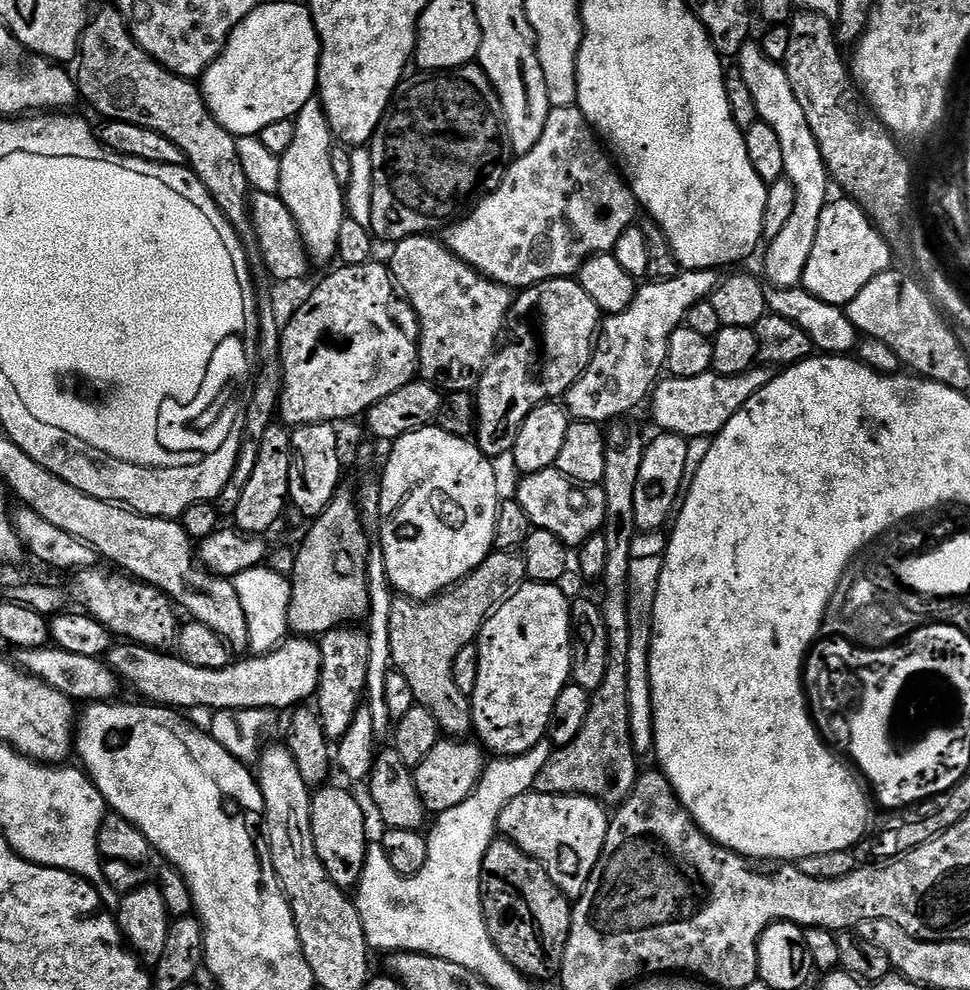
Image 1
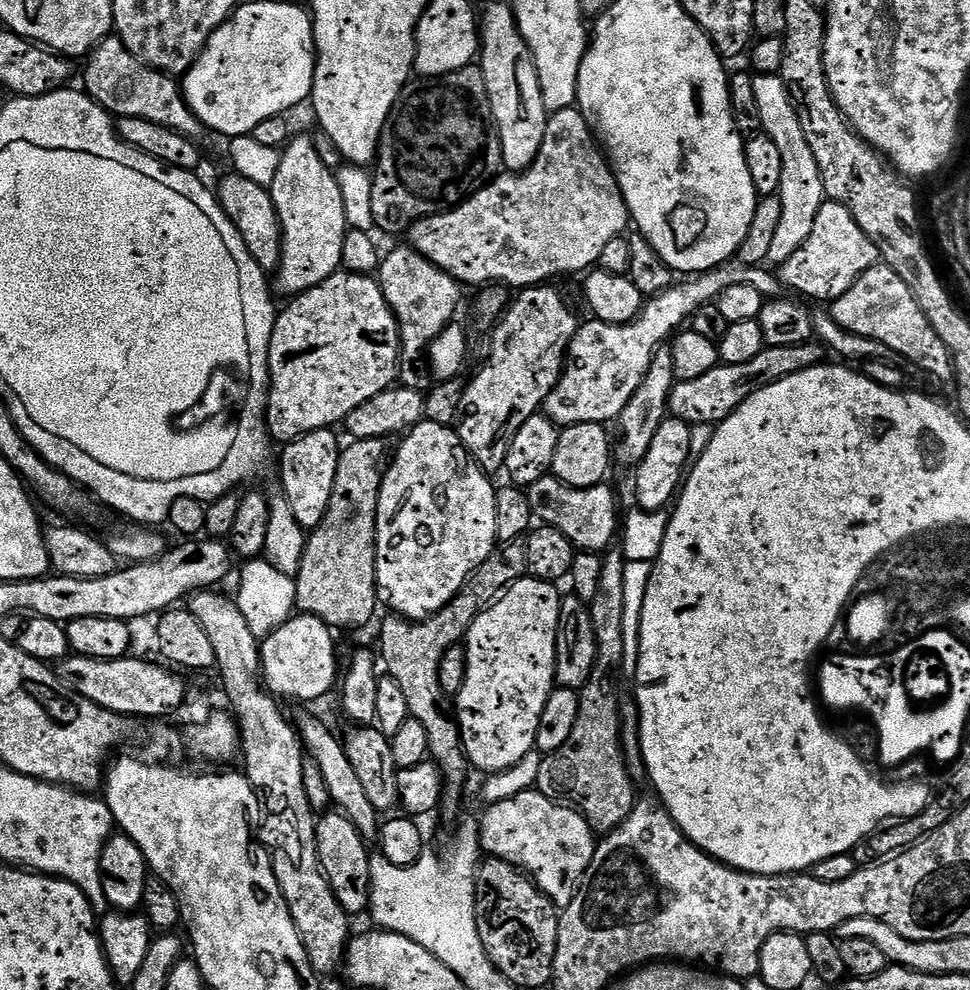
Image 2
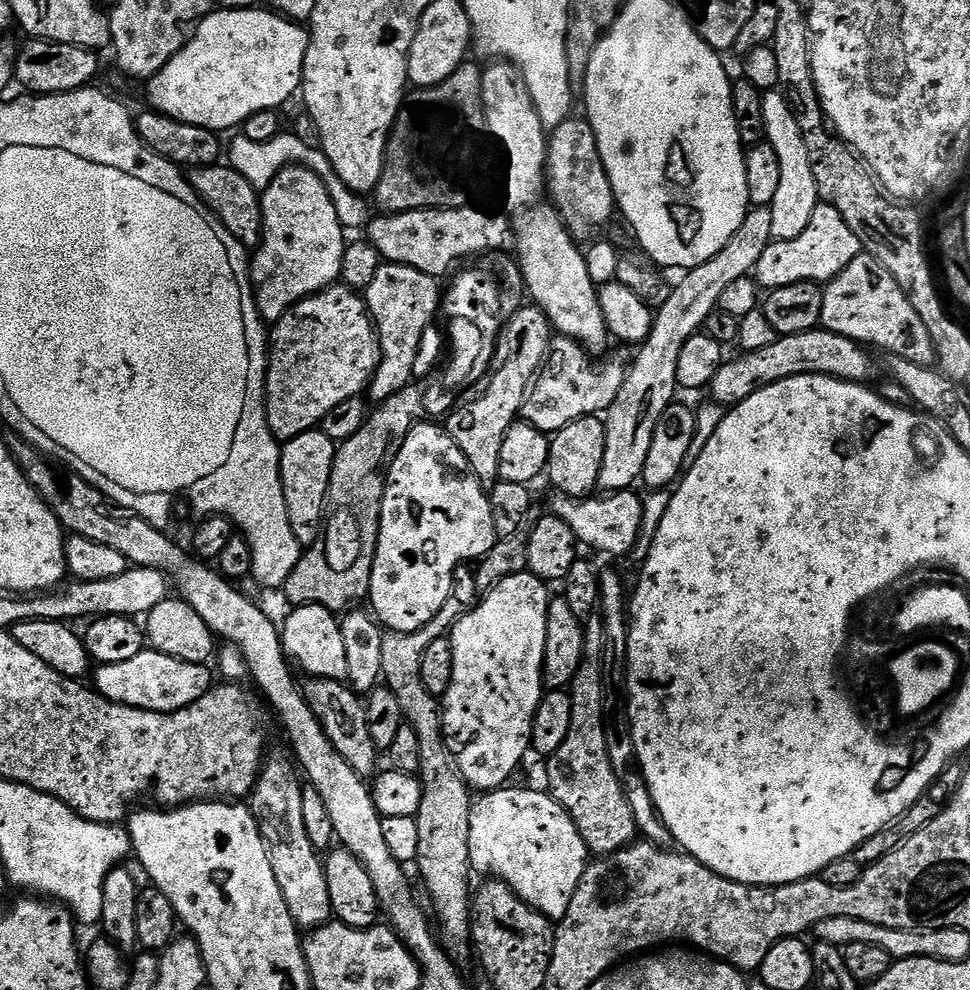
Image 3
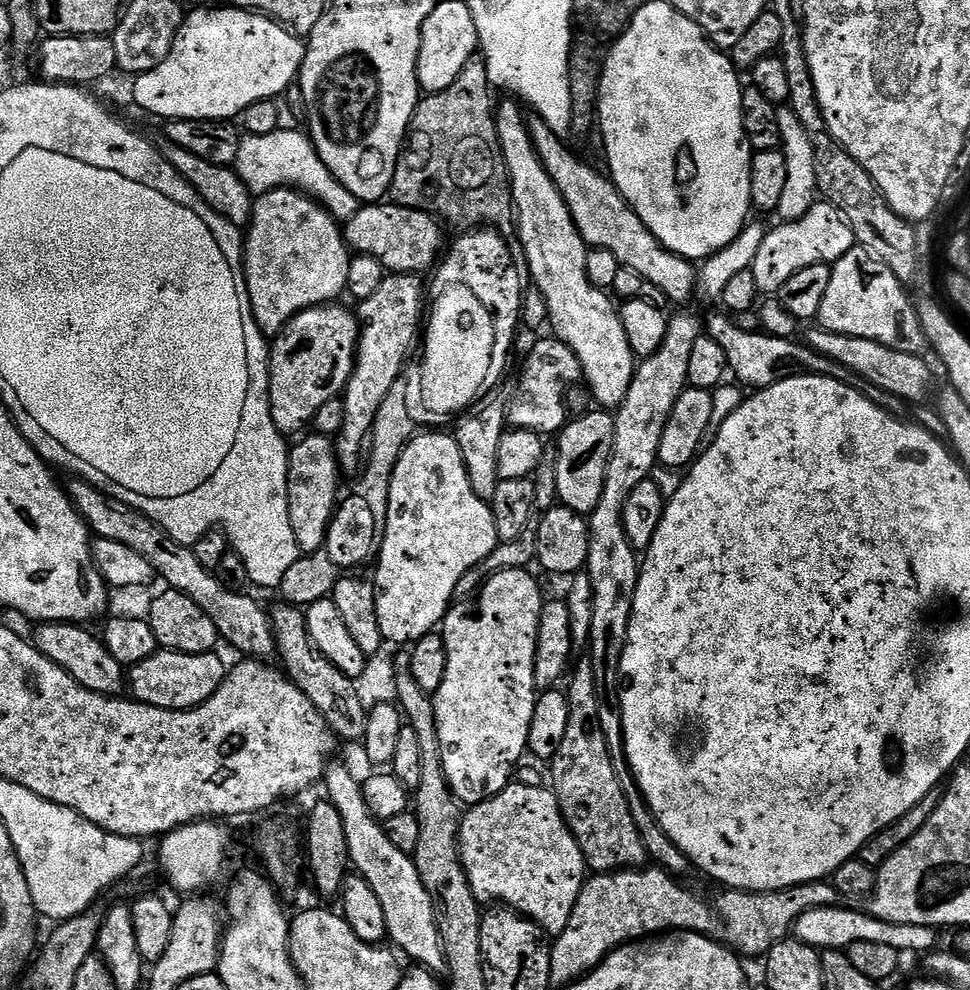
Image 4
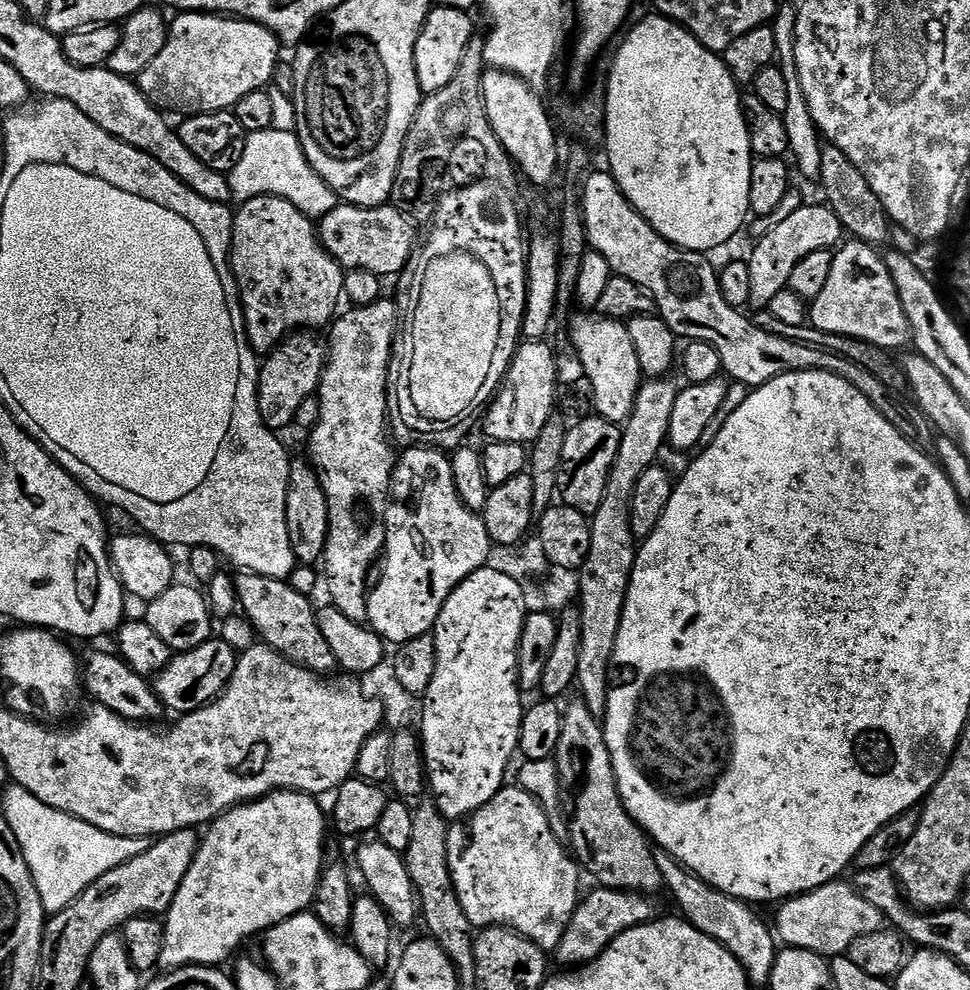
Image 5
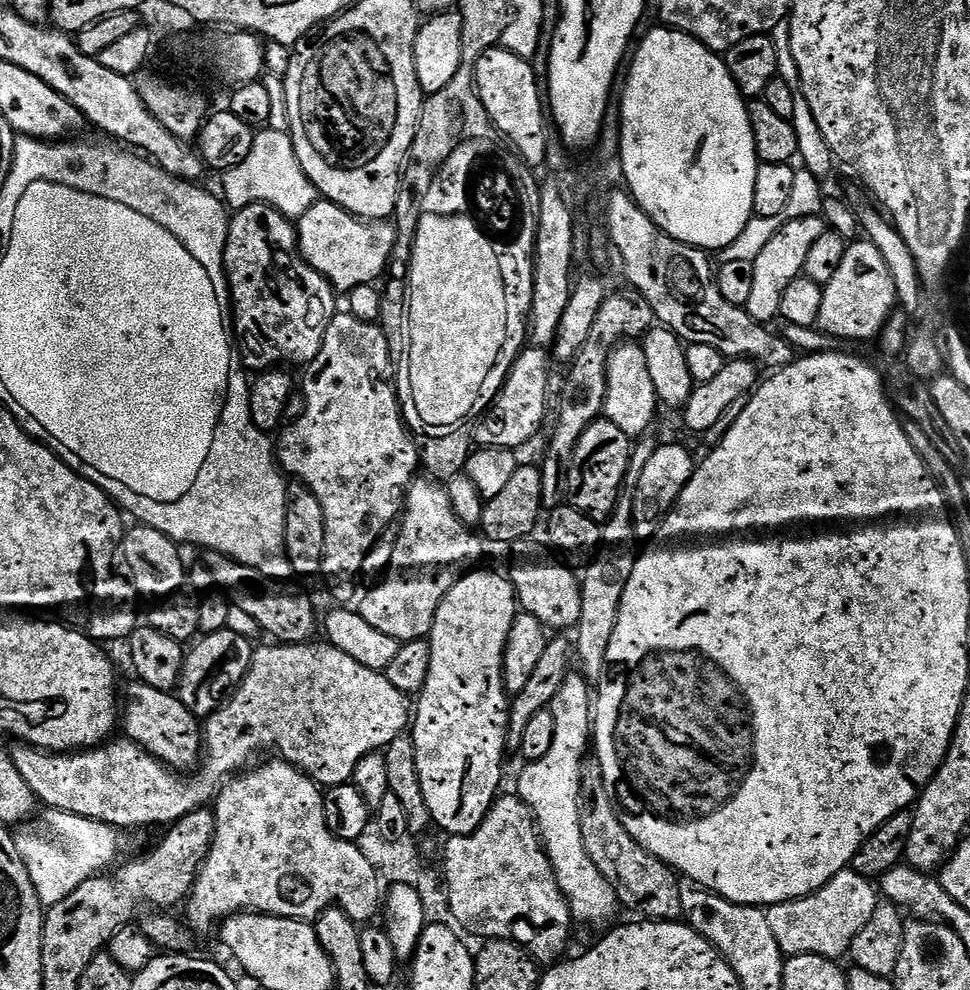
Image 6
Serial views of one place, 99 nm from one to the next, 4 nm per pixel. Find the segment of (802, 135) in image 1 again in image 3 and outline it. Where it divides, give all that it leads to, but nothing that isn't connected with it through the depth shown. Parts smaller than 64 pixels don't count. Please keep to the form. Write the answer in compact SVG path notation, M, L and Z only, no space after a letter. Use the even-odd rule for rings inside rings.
M768 90L764 92L762 114L766 114L766 142L778 154L780 163L780 184L774 193L772 223L770 234L773 240L789 240L798 238L806 226L810 226L810 218L816 205L821 203L818 186L814 182L814 170L810 170L810 154L806 151L806 141L802 138L802 129L794 119L794 110L790 110L788 99L783 91Z

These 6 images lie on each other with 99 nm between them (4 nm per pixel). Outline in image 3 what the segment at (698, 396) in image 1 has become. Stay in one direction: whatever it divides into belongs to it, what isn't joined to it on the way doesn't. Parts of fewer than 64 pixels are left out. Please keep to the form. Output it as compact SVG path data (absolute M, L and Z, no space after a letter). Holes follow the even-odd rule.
M823 326L806 330L806 334L777 336L770 346L762 346L762 350L744 352L737 360L725 359L718 374L714 374L710 396L717 404L735 406L750 398L750 394L795 376L832 376L836 380L847 380L850 384L868 386L876 376L876 364L871 354L865 345L829 332Z

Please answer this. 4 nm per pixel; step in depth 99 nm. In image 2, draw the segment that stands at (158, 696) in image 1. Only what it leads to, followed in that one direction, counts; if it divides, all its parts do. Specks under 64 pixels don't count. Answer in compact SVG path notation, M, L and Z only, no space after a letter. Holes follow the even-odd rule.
M293 615L276 632L263 637L260 666L265 685L277 698L288 700L320 700L332 687L337 687L336 640L333 629L322 618Z

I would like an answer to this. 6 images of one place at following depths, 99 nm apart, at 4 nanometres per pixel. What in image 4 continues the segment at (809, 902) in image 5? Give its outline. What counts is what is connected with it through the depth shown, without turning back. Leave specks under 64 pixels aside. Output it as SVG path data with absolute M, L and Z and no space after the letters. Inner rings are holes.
M840 907L811 908L809 912L804 912L796 919L794 925L795 939L817 950L846 950L850 946L854 946L854 942L878 942L885 946L894 946L902 954L908 954L908 952L927 954L937 947L937 929L882 922L878 918L868 915L867 911L855 912L852 909L855 907Z

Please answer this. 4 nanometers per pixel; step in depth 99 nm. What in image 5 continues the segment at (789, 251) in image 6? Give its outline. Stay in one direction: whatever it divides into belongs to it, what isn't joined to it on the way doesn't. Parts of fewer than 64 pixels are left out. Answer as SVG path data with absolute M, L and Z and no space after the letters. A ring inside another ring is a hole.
M805 203L790 218L786 218L774 230L755 241L756 249L747 257L750 270L750 305L753 309L764 310L770 302L774 302L774 294L787 288L790 274L794 274L794 266L806 258L806 254L814 254L814 250L835 249L845 239L846 233L840 219L832 213L832 209L820 204Z

